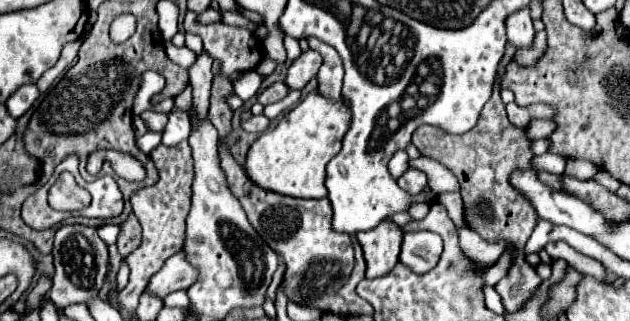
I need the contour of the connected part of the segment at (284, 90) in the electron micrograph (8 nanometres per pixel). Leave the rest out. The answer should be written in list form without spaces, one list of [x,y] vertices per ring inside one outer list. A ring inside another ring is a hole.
[[[276,82],[276,84],[268,86],[266,90],[262,90],[262,92],[258,94],[258,102],[260,102],[262,106],[272,104],[272,102],[280,102],[282,98],[288,96],[288,92],[290,92],[290,88],[288,88],[284,82]]]

